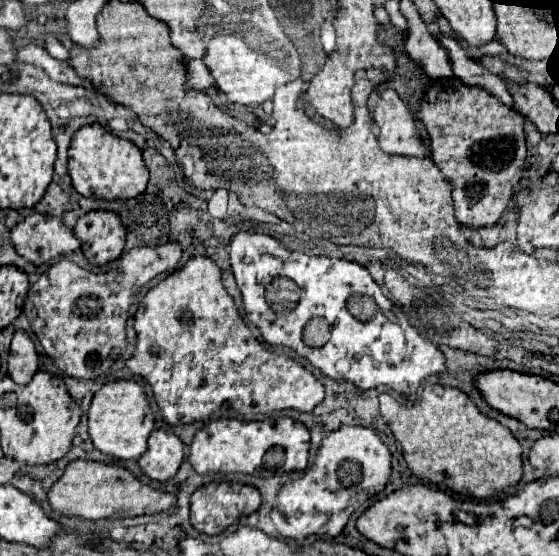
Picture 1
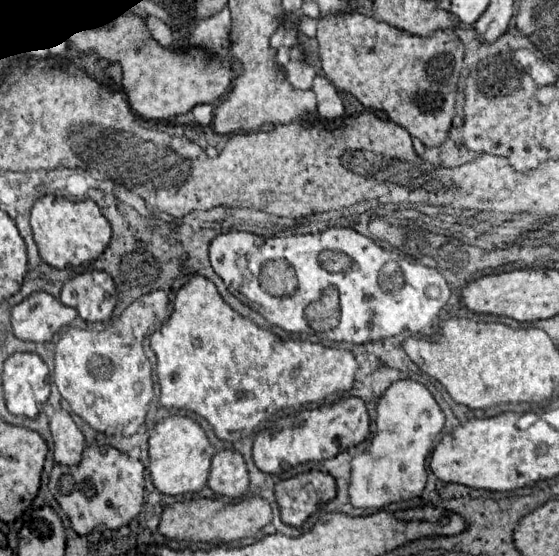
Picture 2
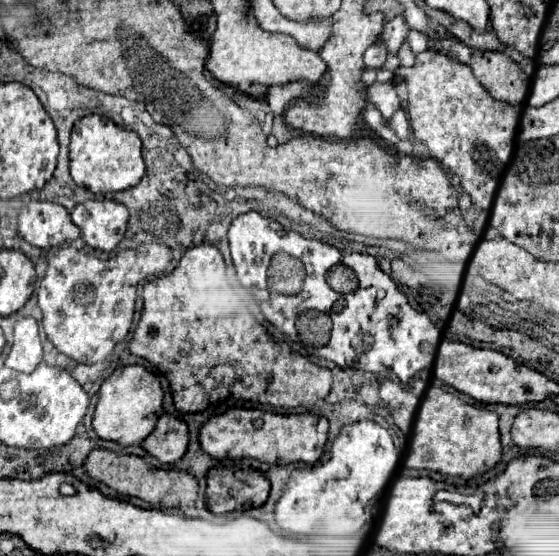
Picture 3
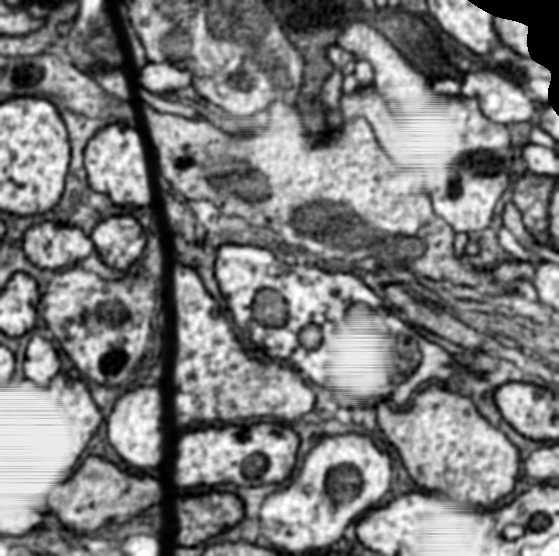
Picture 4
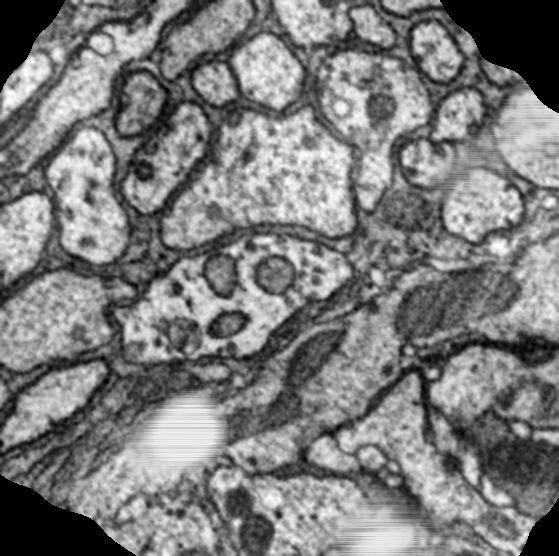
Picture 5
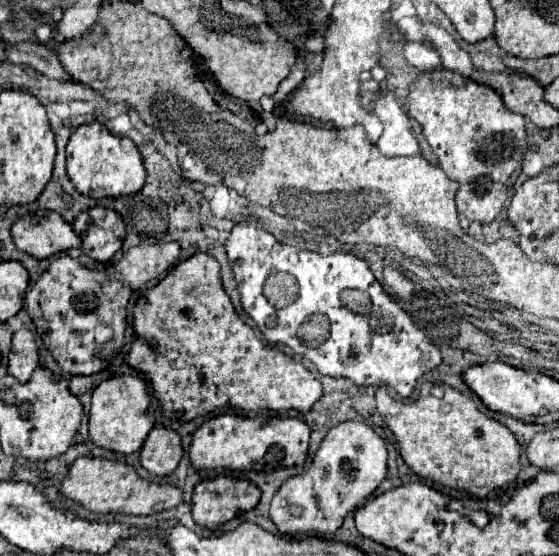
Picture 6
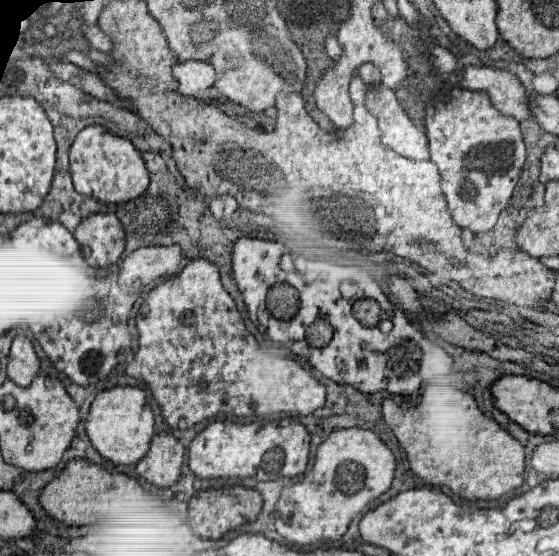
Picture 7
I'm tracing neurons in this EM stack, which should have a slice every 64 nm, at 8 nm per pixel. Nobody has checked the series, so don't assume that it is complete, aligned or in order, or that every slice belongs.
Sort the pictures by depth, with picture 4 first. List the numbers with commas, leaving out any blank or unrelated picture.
4, 7, 1, 6, 5, 2, 3

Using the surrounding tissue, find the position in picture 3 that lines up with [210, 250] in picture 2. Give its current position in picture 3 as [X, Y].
[233, 229]

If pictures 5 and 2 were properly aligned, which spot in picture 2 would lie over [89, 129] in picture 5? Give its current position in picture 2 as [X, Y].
[362, 506]

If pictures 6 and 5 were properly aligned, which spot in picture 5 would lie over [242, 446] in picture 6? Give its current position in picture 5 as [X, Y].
[167, 148]

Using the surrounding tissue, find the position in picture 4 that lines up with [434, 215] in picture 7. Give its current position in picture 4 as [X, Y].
[425, 216]

